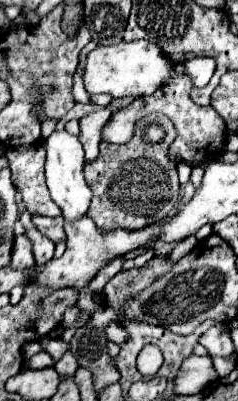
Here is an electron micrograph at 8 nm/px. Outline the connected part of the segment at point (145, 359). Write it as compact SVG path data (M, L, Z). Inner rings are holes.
M147 344L141 354L137 356L137 370L143 374L143 376L155 376L157 370L161 368L163 364L163 354L159 352L157 346L153 344Z

